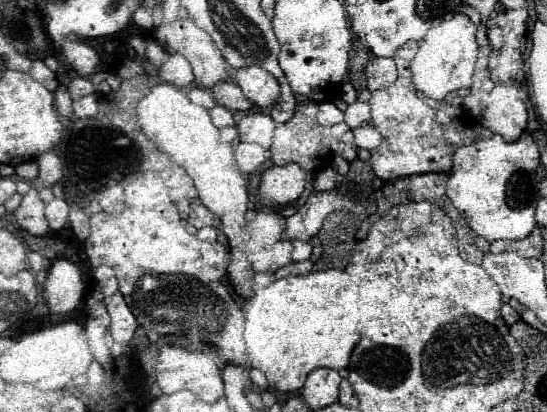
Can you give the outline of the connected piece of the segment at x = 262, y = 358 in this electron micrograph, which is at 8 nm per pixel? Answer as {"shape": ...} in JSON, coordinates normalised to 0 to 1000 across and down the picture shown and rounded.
{"shape":[[[596,650],[570,655],[559,665],[530,665],[523,675],[501,680],[494,694],[479,699],[461,728],[442,738],[442,757],[450,767],[450,840],[461,888],[475,893],[492,937],[514,954],[537,956],[556,937],[556,917],[574,893],[607,893],[629,898],[640,879],[640,859],[658,830],[658,772],[647,738],[654,738],[658,714],[654,694],[640,680],[629,655]]]}

